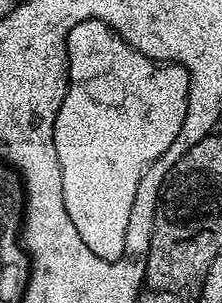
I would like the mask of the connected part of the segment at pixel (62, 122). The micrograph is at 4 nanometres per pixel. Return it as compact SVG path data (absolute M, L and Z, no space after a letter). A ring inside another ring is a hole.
M85 20L72 30L66 39L68 83L64 102L54 123L54 141L60 170L78 170L78 184L84 190L82 178L140 178L144 163L164 154L172 140L180 134L186 117L186 103L190 97L190 71L183 64L159 62L148 58L137 48L127 44L105 20Z

